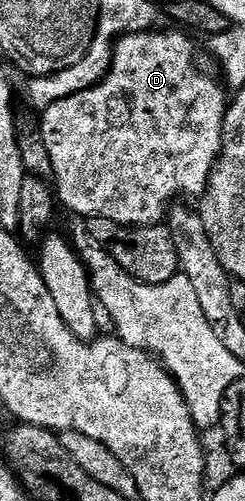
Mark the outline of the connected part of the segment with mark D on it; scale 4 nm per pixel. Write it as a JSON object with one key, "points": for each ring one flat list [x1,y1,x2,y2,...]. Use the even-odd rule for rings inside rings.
{"points":[[159,28,145,34,124,34,115,44,111,70,99,85,85,92,77,92,65,100,57,100,50,108,42,111,39,127,45,136,45,149,49,151,49,160,53,164,53,186,57,191,58,201,62,205,64,202,75,216,82,216,84,219,104,218,126,226,153,226,162,223,168,217,169,207,178,199,175,198,178,194,188,194,189,197,198,199,206,191,207,182,219,160,219,153,223,150,223,121,227,115,229,94,226,94,228,91,224,83,216,75,215,79,199,63,196,39,190,33,180,32,175,28,163,29]]}

